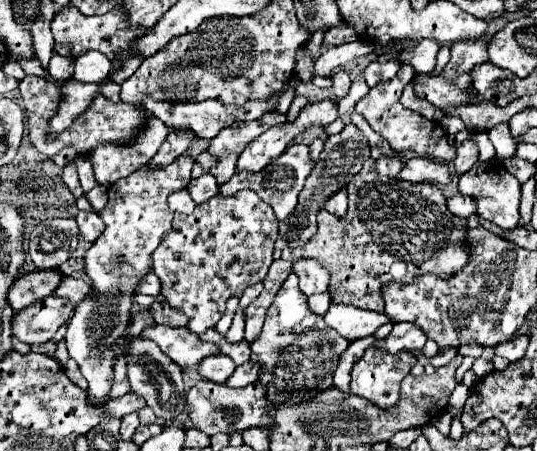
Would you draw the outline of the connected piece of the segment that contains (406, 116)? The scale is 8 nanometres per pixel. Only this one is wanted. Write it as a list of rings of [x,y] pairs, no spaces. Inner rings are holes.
[[[402,65],[400,71],[388,79],[388,81],[382,81],[378,85],[374,85],[366,97],[362,97],[358,103],[356,103],[356,111],[370,123],[370,127],[380,133],[392,147],[392,151],[398,151],[398,153],[406,153],[406,151],[412,151],[416,153],[418,157],[426,157],[430,161],[438,161],[438,163],[446,163],[450,165],[456,157],[456,149],[448,145],[448,139],[446,139],[446,133],[444,129],[440,127],[440,123],[436,121],[428,121],[424,119],[422,115],[406,109],[402,103],[400,103],[400,95],[404,91],[404,87],[414,79],[414,69],[410,69],[408,65]]]

